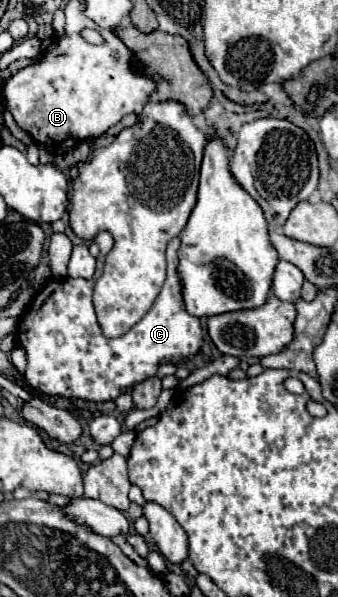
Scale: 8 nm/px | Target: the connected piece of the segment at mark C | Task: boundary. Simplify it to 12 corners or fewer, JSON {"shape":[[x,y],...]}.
{"shape":[[180,237],[152,309],[102,335],[92,283],[50,279],[18,323],[42,395],[114,401],[200,353],[182,303]]}

